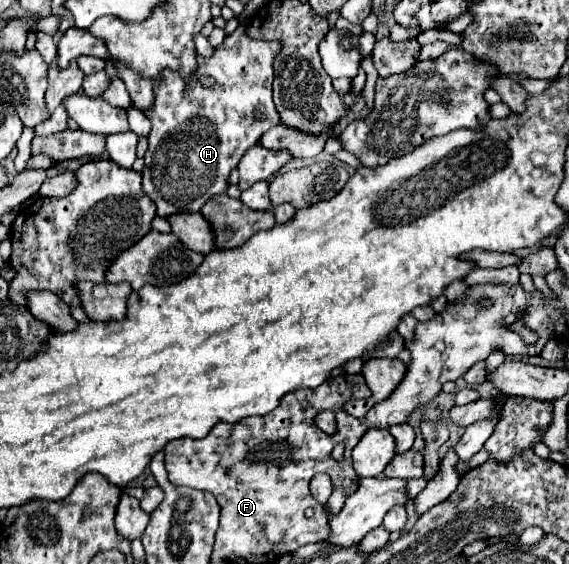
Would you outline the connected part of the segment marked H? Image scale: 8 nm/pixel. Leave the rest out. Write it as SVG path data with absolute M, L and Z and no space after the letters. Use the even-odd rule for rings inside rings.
M241 20L237 30L227 38L231 40L225 46L217 46L209 58L197 56L197 74L193 74L189 82L185 82L175 70L165 70L165 74L161 74L161 82L153 82L153 104L145 110L151 120L151 132L149 148L145 152L143 190L157 204L157 214L161 218L177 212L199 212L211 196L225 192L229 186L227 176L239 164L243 154L257 144L265 130L279 124L271 82L273 60L281 52L281 42L253 40L245 36L245 20ZM205 74L217 80L213 88L203 88L199 84L199 78ZM253 112L261 112L261 118L255 118Z

